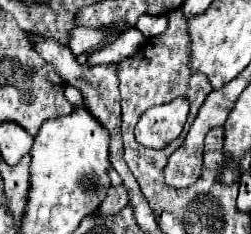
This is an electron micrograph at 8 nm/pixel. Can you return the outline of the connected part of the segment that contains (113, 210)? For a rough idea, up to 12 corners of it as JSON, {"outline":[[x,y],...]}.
{"outline":[[111,187],[101,215],[117,215],[127,207],[125,187]]}

